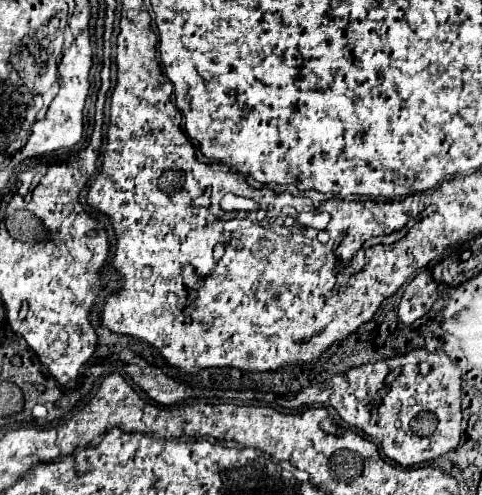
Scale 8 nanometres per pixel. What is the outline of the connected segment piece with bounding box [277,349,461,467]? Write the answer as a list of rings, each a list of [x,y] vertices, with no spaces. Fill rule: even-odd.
[[[415,349],[401,357],[367,363],[327,379],[317,389],[303,389],[293,399],[279,399],[277,403],[289,409],[299,409],[301,405],[311,403],[327,403],[345,423],[359,427],[373,441],[383,445],[383,453],[401,467],[433,461],[455,449],[461,437],[461,371],[443,351],[435,351],[429,353],[429,359],[425,353],[425,361],[431,365],[431,371],[423,375],[419,369],[423,363],[421,359],[423,349]],[[395,371],[399,371],[397,377],[387,381]]]

